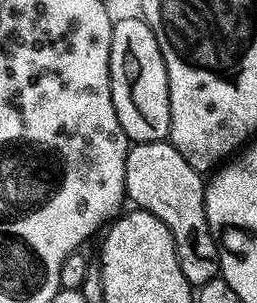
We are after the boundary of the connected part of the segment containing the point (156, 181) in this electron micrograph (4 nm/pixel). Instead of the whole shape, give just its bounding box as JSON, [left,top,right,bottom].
[124,140,220,286]

